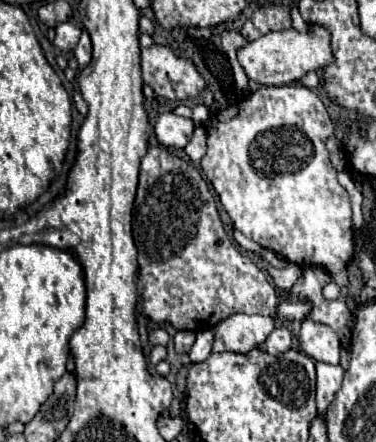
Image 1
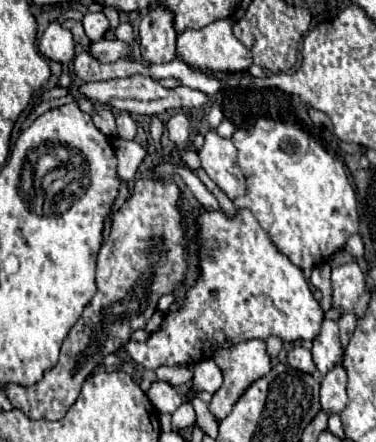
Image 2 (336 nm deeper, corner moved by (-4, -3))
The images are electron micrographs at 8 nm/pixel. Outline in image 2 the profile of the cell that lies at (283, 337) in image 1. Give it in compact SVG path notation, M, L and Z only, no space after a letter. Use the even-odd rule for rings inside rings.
M295 345L289 349L287 353L287 363L299 371L305 371L305 373L315 373L315 363L311 359L311 351L301 347L301 345Z

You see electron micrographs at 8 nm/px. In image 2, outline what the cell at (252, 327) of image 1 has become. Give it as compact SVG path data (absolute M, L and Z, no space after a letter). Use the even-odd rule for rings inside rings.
M245 339L239 343L233 343L229 347L219 347L211 353L211 361L215 361L215 365L223 371L223 385L219 387L219 391L213 395L213 401L209 405L211 413L215 415L215 419L223 419L235 405L235 401L239 399L239 395L255 381L261 379L263 375L267 375L267 371L271 371L271 359L265 347L263 339Z

